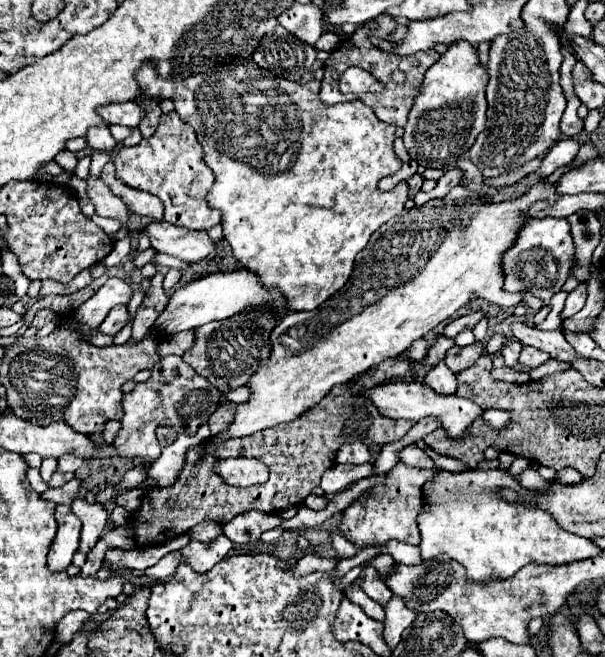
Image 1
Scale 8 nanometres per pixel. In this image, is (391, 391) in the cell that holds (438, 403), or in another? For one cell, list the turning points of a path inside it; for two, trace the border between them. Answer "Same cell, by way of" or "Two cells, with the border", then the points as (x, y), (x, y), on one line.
Same cell, by way of (401, 394)

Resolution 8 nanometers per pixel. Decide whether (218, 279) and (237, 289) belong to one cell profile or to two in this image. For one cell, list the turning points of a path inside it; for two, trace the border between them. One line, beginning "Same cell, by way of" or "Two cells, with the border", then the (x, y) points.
Same cell, by way of (228, 286)

